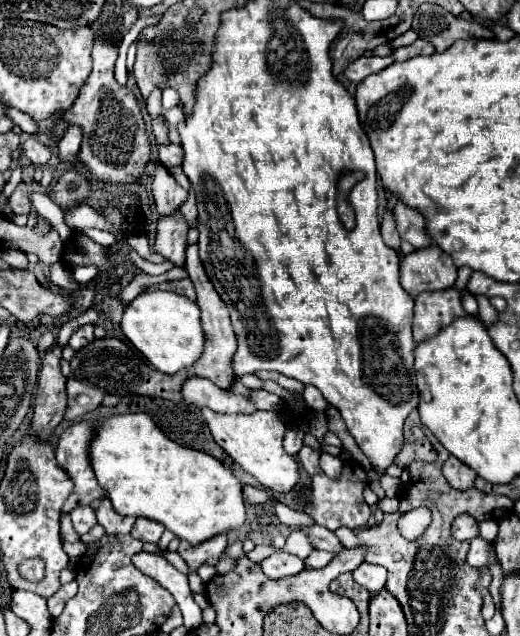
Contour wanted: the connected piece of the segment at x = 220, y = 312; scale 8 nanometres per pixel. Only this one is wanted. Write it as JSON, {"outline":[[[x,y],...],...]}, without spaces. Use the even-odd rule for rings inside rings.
{"outline":[[[197,245],[187,247],[185,269],[187,269],[187,273],[189,273],[189,277],[191,277],[191,281],[195,283],[195,289],[197,289],[197,305],[201,309],[201,325],[203,325],[203,333],[205,333],[205,349],[203,349],[201,357],[195,361],[195,365],[193,365],[193,375],[207,377],[213,383],[217,383],[221,389],[229,389],[233,385],[233,381],[237,379],[237,375],[235,375],[235,371],[231,367],[233,355],[237,351],[237,339],[235,339],[235,333],[233,333],[233,327],[231,327],[229,311],[227,311],[225,303],[221,301],[219,293],[215,291],[215,287],[211,285],[206,272],[203,271]]]}

